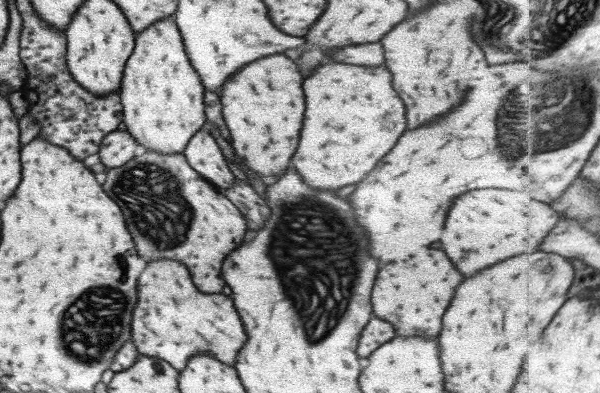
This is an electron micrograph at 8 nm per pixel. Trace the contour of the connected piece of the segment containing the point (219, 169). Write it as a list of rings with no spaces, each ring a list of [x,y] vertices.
[[[200,128],[192,134],[181,154],[187,164],[220,193],[223,193],[238,174],[226,165],[216,141],[206,128]]]

